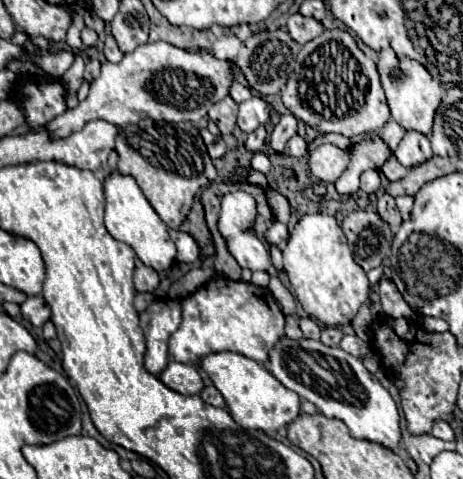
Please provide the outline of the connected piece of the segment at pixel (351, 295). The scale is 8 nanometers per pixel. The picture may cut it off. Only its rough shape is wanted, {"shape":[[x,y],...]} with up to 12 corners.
{"shape":[[306,214],[284,270],[306,314],[350,324],[370,282],[330,214]]}

